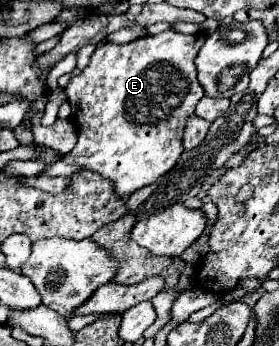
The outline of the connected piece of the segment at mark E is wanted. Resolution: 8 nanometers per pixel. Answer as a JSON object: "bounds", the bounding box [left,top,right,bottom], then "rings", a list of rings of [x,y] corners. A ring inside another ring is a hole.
{"bounds":[63,28,207,196],"rings":[[[169,28],[169,30],[161,32],[161,34],[155,34],[155,36],[147,34],[147,36],[143,36],[143,38],[137,38],[137,40],[133,40],[133,42],[121,44],[121,46],[119,46],[119,44],[101,44],[101,46],[97,46],[95,52],[93,52],[93,56],[91,56],[89,66],[87,66],[79,76],[75,76],[75,78],[69,82],[69,86],[65,88],[67,100],[69,100],[71,108],[73,108],[71,122],[79,126],[79,138],[77,138],[75,148],[65,156],[63,162],[67,162],[67,164],[79,164],[79,166],[83,166],[83,168],[87,168],[87,170],[93,170],[93,172],[99,172],[101,176],[107,176],[107,178],[115,184],[117,194],[121,194],[121,196],[123,196],[123,194],[133,194],[135,190],[139,190],[139,188],[143,188],[143,186],[149,186],[149,184],[153,184],[157,178],[161,178],[163,174],[167,174],[167,172],[177,164],[179,156],[183,154],[183,128],[185,128],[185,118],[189,118],[189,114],[195,112],[197,102],[199,102],[201,96],[205,94],[203,88],[201,88],[201,84],[199,84],[199,80],[197,80],[197,68],[195,68],[195,62],[193,62],[195,56],[197,56],[197,52],[199,52],[201,46],[205,44],[205,40],[207,40],[205,34],[181,34],[181,32],[173,30],[173,28]]]}

